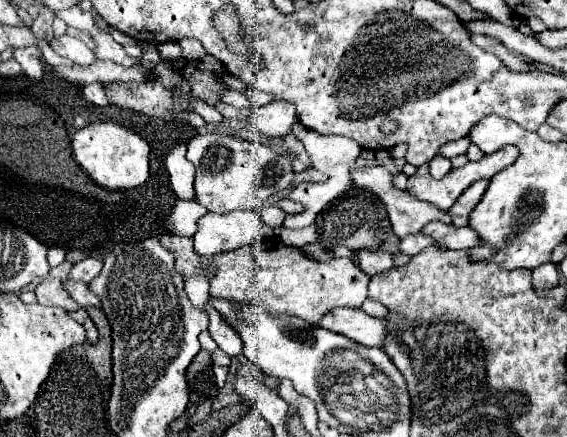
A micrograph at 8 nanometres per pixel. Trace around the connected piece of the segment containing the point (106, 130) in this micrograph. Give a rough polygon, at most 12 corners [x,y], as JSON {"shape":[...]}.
{"shape":[[115,122],[87,124],[73,152],[105,188],[149,178],[149,144]]}

